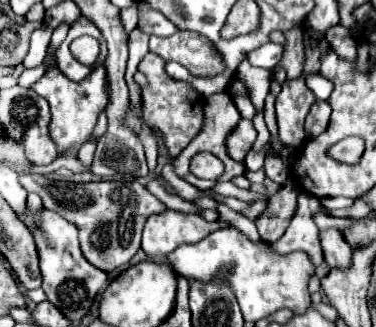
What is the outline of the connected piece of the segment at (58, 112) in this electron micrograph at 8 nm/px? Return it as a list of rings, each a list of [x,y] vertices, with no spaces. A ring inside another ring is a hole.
[[[49,66],[49,70],[45,70],[43,78],[39,78],[37,84],[33,84],[33,90],[39,96],[43,96],[51,106],[51,114],[53,114],[51,136],[57,142],[59,154],[73,144],[83,144],[87,140],[87,136],[93,132],[99,112],[103,112],[107,106],[105,84],[107,82],[105,82],[103,66],[95,68],[93,74],[89,78],[85,78],[85,82],[73,82],[73,80],[65,78],[65,74],[61,74],[61,70],[57,66]]]

